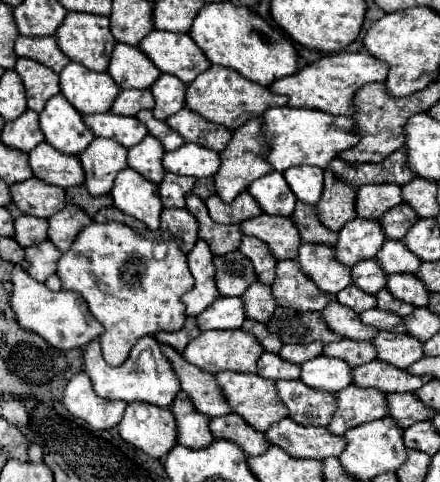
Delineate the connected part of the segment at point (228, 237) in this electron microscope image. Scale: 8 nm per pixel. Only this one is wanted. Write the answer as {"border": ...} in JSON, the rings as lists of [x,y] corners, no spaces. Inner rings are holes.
{"border":[[[189,193],[185,199],[187,199],[187,211],[191,211],[199,223],[199,239],[207,241],[213,255],[225,255],[239,247],[243,235],[237,225],[215,223],[207,213],[205,203],[197,195]]]}

